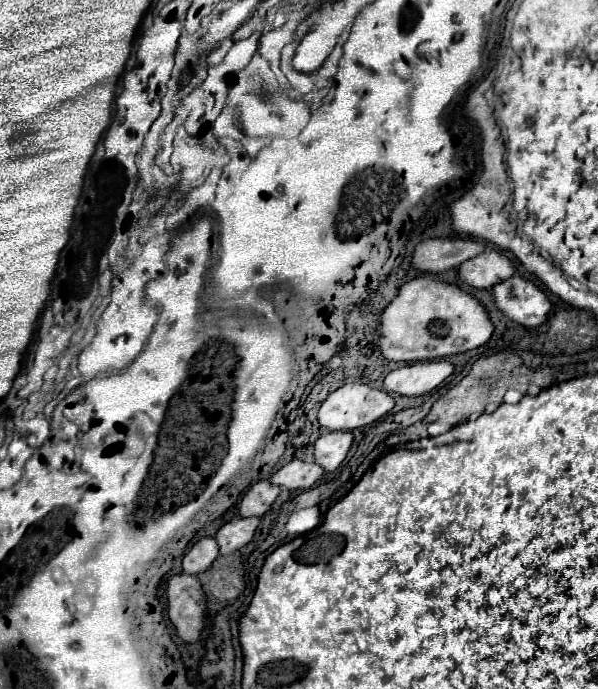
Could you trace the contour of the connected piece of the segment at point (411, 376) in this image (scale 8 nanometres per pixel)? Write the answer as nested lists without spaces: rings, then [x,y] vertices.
[[[441,359],[441,361],[425,361],[425,363],[411,363],[387,373],[383,385],[389,393],[401,393],[407,397],[419,397],[435,387],[439,387],[451,373],[455,365]]]

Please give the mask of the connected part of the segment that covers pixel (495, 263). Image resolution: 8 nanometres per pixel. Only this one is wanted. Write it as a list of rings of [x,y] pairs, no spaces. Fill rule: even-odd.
[[[485,251],[469,261],[465,261],[459,267],[459,277],[463,283],[477,287],[477,289],[489,289],[499,285],[501,281],[515,275],[515,263],[501,255],[499,251]]]

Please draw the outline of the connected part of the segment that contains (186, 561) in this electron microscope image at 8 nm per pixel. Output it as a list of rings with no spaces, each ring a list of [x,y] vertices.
[[[205,537],[199,543],[195,543],[183,557],[183,571],[189,575],[199,575],[215,563],[219,557],[219,545],[213,537]]]

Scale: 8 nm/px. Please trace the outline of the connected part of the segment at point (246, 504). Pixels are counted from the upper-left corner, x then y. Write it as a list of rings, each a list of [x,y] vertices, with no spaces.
[[[259,481],[255,483],[243,497],[239,505],[239,515],[241,517],[261,517],[279,497],[281,489],[269,481]]]

